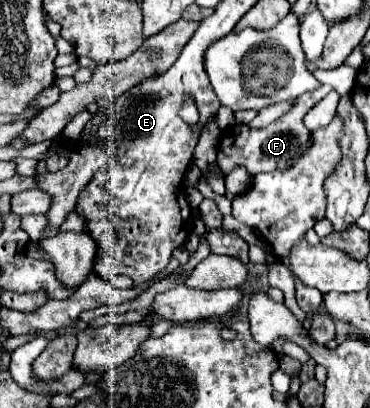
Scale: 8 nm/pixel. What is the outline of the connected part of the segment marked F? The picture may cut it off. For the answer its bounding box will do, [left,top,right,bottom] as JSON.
[217,86,333,176]

